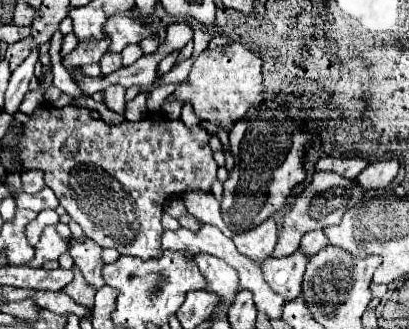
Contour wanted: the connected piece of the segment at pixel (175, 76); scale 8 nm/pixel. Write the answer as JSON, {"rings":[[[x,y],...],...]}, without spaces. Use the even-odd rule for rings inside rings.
{"rings":[[[190,57],[178,65],[174,65],[172,69],[168,73],[162,75],[160,79],[155,79],[152,88],[154,89],[168,84],[177,84],[184,81],[191,71],[193,62],[194,58]]]}

